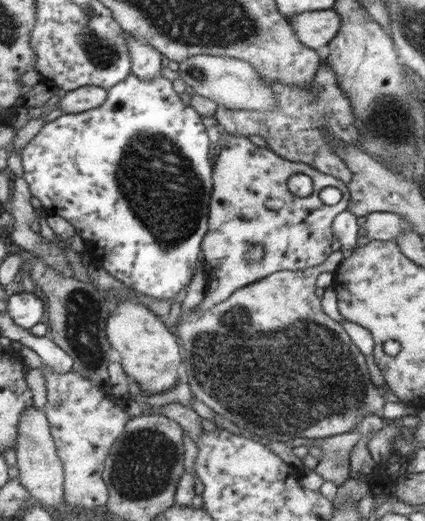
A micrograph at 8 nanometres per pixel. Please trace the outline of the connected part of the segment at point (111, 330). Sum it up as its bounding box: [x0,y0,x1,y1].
[104,297,181,393]

